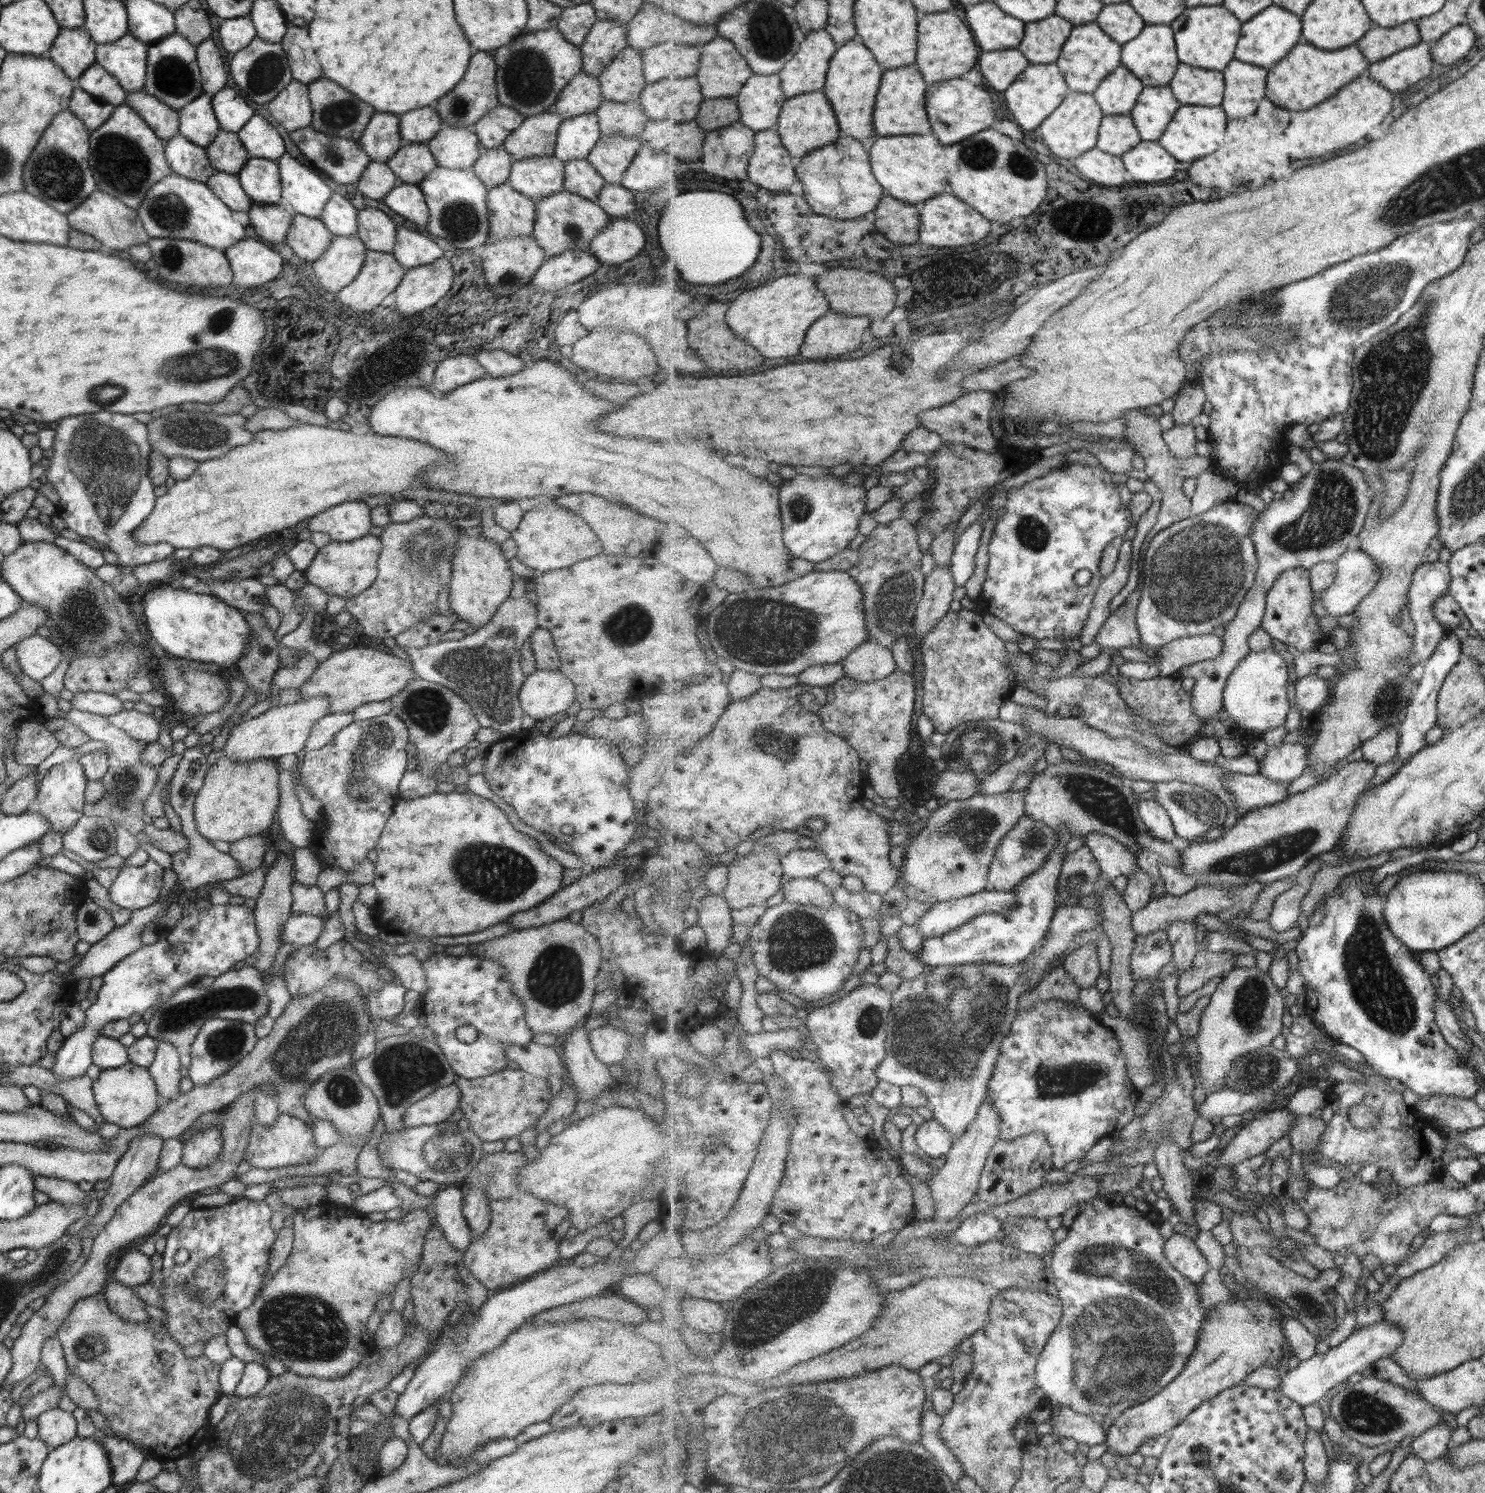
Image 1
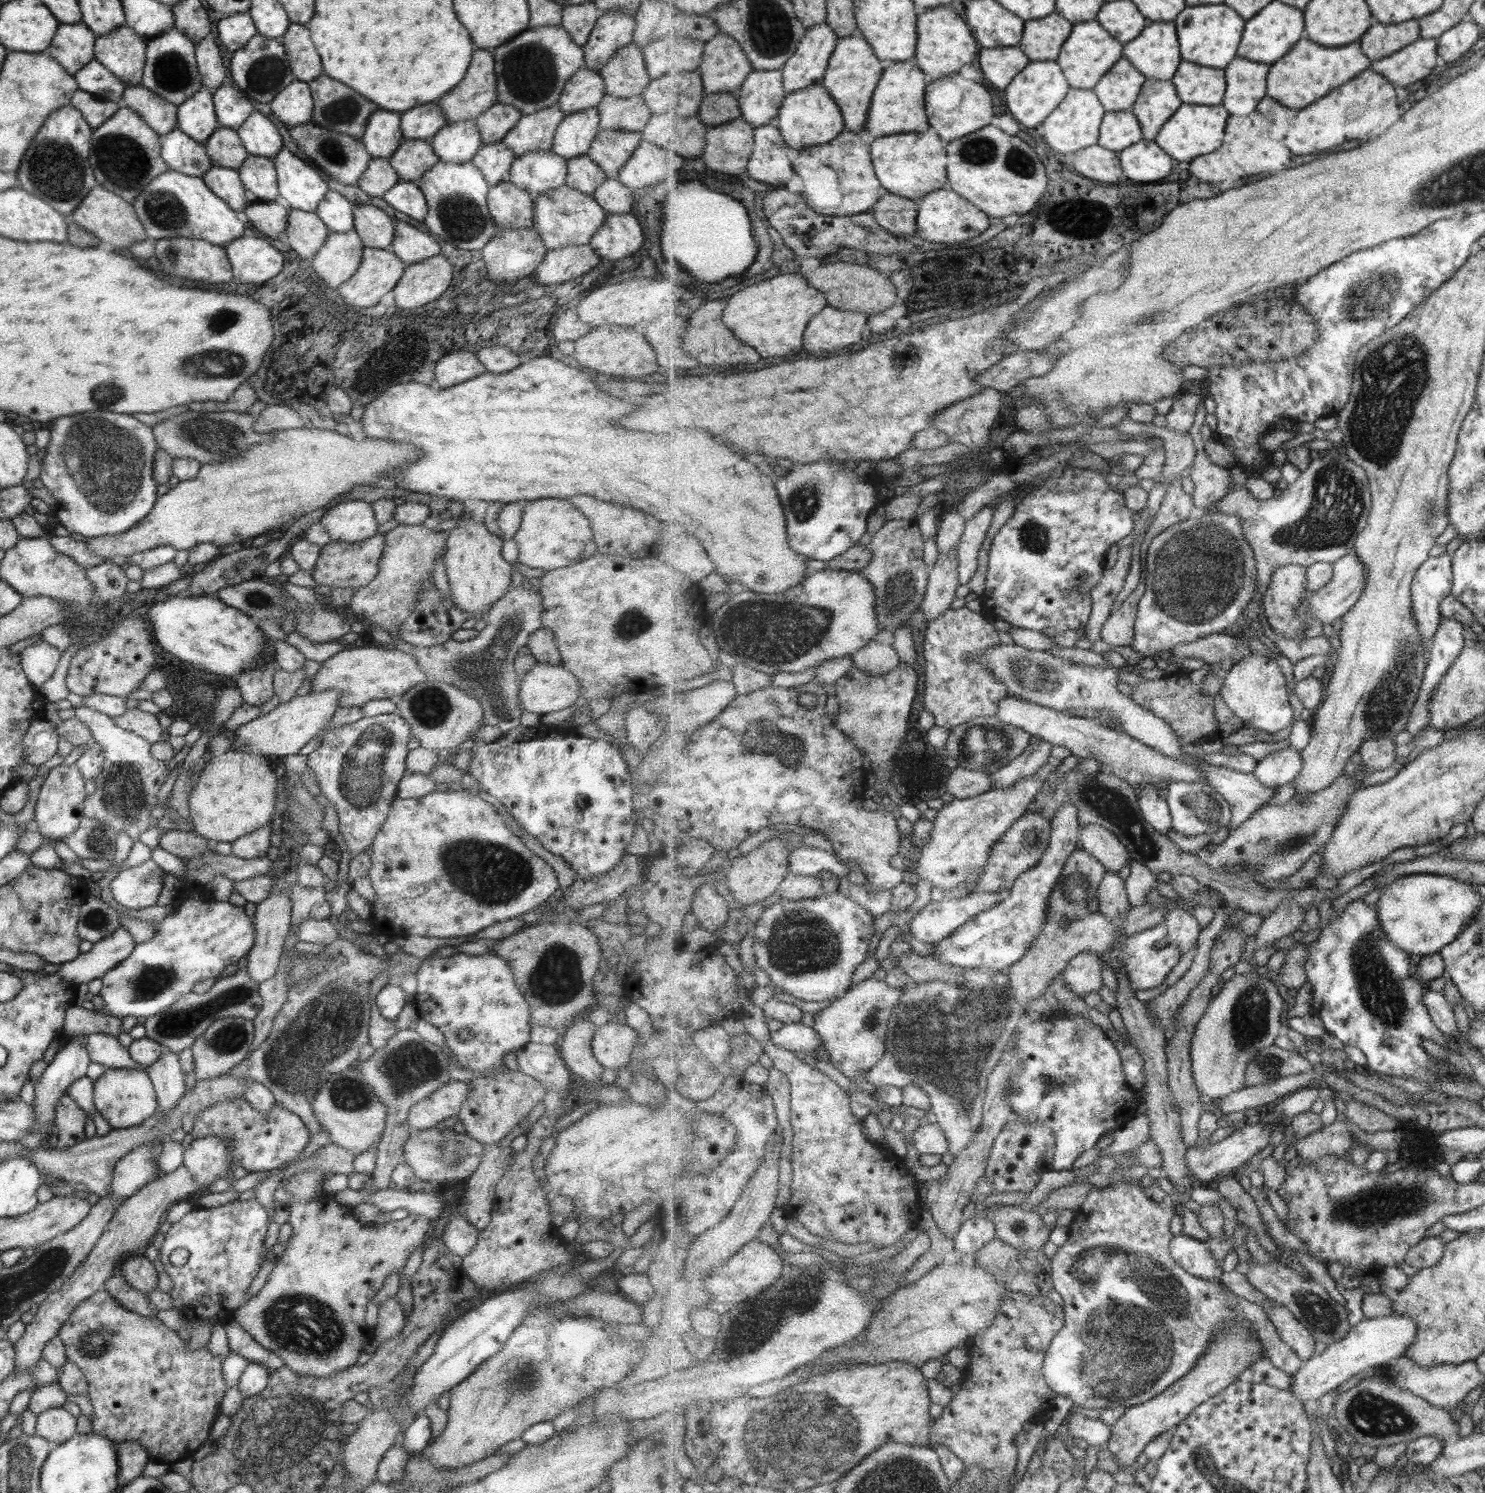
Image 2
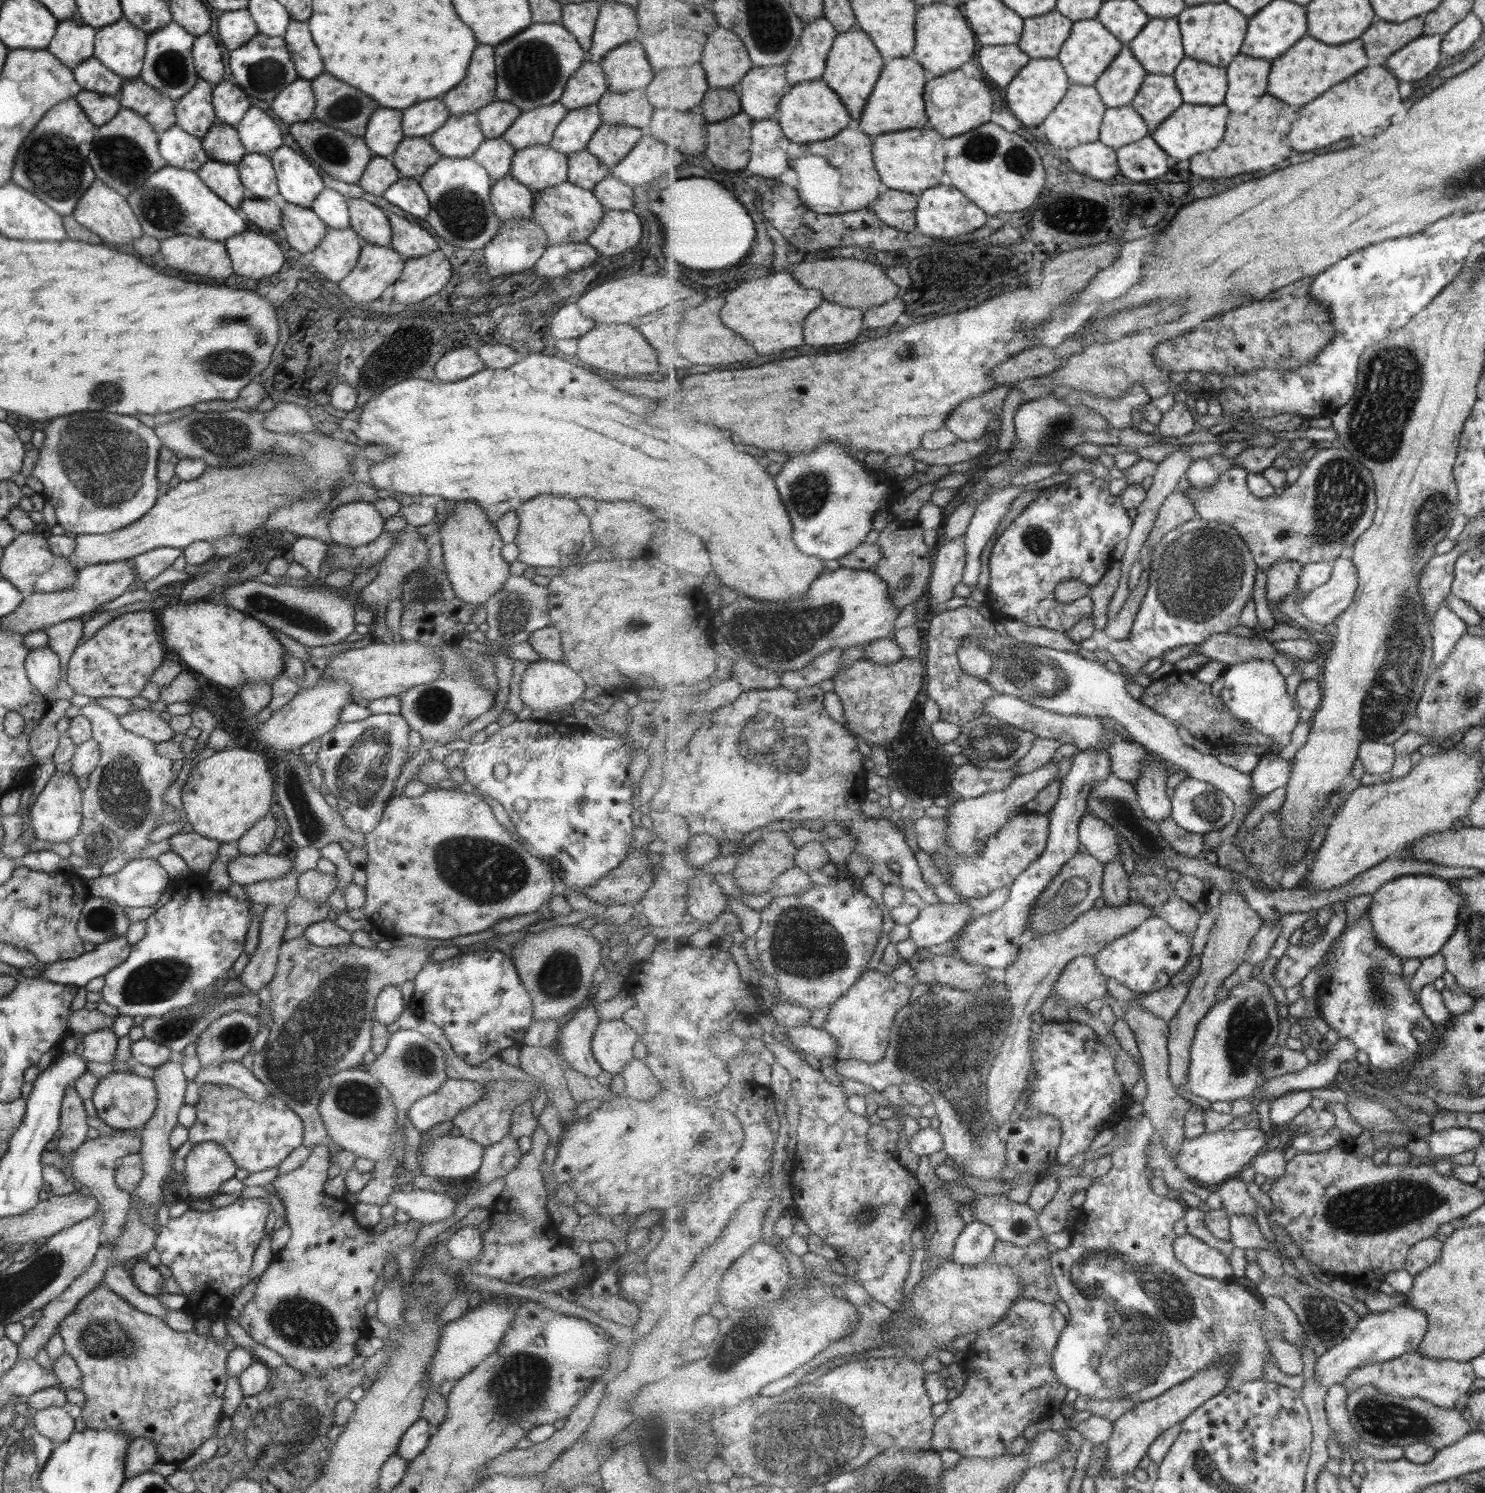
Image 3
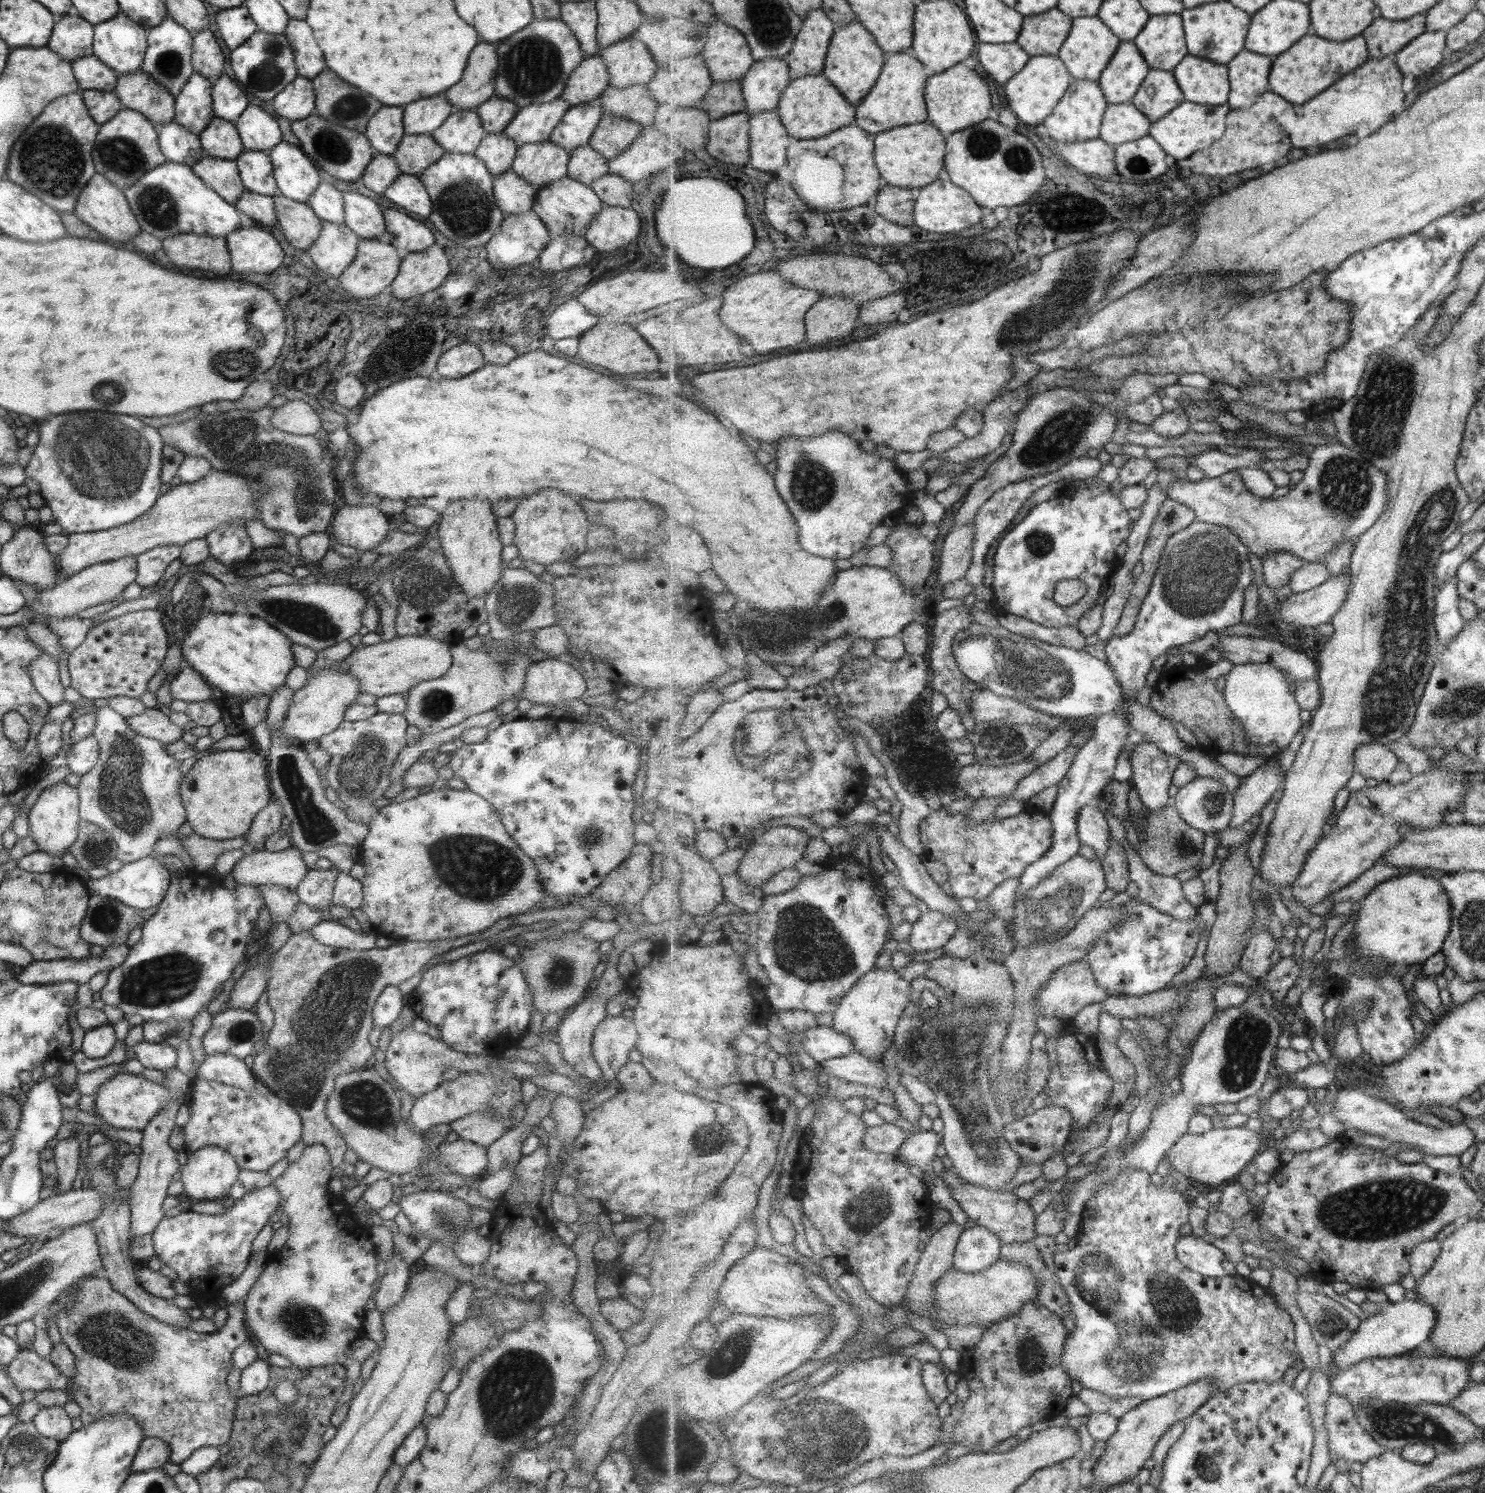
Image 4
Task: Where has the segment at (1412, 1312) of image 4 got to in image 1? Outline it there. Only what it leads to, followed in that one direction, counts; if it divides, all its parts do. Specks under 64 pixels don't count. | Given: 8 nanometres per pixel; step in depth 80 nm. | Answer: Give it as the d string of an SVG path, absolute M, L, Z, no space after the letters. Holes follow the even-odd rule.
M1388 1320L1354 1329L1343 1342L1329 1348L1326 1353L1318 1353L1309 1360L1301 1361L1297 1368L1285 1371L1278 1390L1295 1403L1301 1404L1301 1407L1317 1405L1321 1398L1327 1396L1331 1388L1345 1382L1349 1376L1357 1372L1367 1374L1376 1360L1381 1360L1389 1354L1393 1356L1403 1341L1404 1330L1398 1324Z

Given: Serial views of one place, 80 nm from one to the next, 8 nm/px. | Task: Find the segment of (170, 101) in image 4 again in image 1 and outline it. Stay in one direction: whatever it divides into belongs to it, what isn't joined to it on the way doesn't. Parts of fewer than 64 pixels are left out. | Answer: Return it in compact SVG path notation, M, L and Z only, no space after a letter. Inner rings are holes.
M143 90L127 93L124 104L129 105L141 120L153 131L161 141L169 140L178 134L178 111L171 110L154 96Z

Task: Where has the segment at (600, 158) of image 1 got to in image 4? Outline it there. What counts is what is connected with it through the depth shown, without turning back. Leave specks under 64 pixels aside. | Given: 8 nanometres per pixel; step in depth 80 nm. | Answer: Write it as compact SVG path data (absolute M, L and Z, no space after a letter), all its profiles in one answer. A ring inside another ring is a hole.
M603 114L591 134L588 145L605 160L623 152L642 132L642 126L632 120Z

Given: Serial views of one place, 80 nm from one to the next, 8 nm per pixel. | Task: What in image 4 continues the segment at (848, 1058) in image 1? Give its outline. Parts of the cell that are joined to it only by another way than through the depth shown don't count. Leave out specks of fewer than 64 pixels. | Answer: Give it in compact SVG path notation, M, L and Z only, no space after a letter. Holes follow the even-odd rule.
M893 968L869 971L841 1000L840 1007L833 1013L832 1027L852 1038L857 1053L872 1060L881 1060L889 1046L894 1044L896 1028L911 1000L911 994L910 982Z

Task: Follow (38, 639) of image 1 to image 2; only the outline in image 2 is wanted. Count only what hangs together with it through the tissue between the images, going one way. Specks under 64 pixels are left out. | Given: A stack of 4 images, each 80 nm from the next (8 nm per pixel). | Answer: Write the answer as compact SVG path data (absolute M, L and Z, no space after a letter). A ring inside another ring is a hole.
M43 639L28 644L18 652L22 671L31 686L38 692L40 686L53 674L60 653L60 650L47 644Z

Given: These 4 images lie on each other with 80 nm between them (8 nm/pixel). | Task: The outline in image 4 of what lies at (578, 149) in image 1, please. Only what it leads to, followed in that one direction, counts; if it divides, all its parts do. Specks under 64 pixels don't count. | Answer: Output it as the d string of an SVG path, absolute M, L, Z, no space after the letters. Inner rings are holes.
M599 97L585 104L571 106L555 125L548 140L567 153L585 146L602 115Z

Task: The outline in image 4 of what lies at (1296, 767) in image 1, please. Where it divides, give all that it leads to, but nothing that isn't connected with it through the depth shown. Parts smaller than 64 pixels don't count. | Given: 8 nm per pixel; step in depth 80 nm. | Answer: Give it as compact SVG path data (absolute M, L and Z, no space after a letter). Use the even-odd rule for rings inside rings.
M1269 761L1253 771L1252 775L1242 779L1242 786L1233 792L1234 815L1231 828L1239 828L1249 822L1255 814L1259 814L1273 794L1283 788L1285 779L1281 764Z

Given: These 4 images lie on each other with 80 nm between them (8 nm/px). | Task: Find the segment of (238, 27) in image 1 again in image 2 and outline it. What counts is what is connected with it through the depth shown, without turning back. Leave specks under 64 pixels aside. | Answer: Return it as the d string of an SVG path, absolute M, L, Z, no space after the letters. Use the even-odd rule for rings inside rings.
M234 13L217 22L219 42L231 52L243 48L247 41L256 35L256 28L248 13Z

